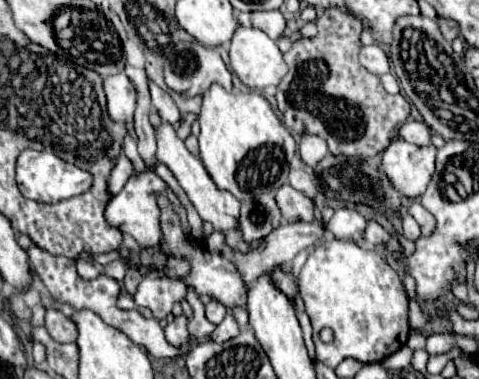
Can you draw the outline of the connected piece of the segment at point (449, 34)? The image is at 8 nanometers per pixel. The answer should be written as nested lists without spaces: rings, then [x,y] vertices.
[[[438,17],[438,23],[440,23],[442,35],[444,35],[448,41],[452,41],[454,37],[458,37],[458,23],[454,23],[454,21],[450,21],[450,19],[442,19],[442,17]]]

